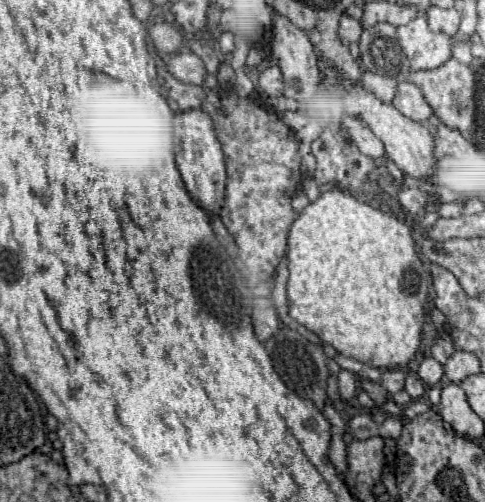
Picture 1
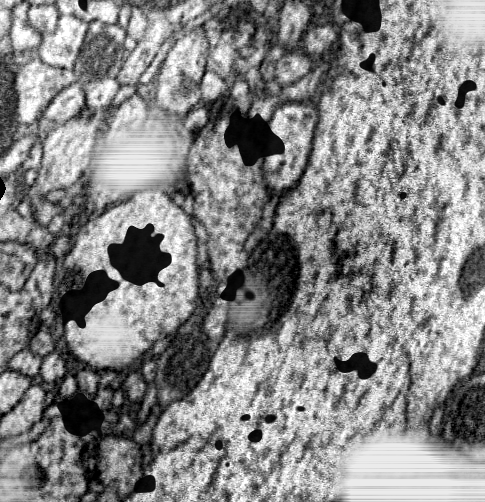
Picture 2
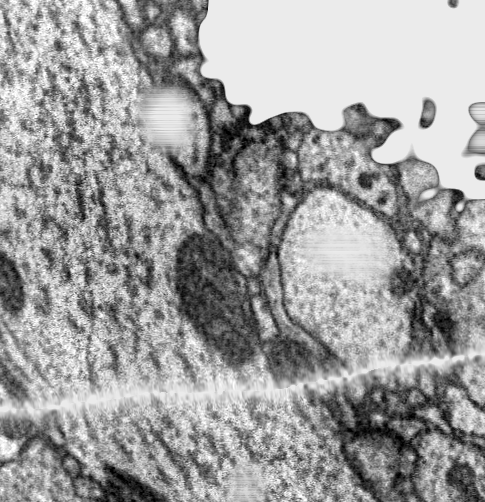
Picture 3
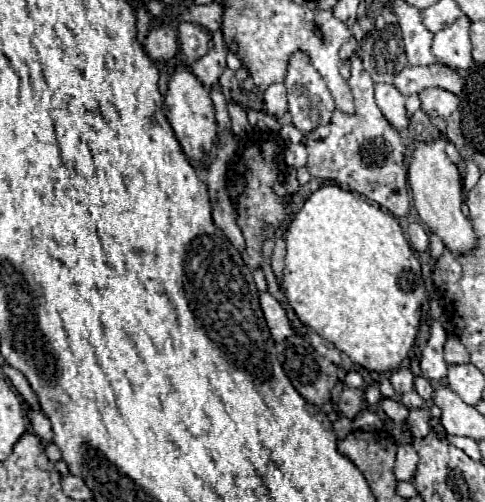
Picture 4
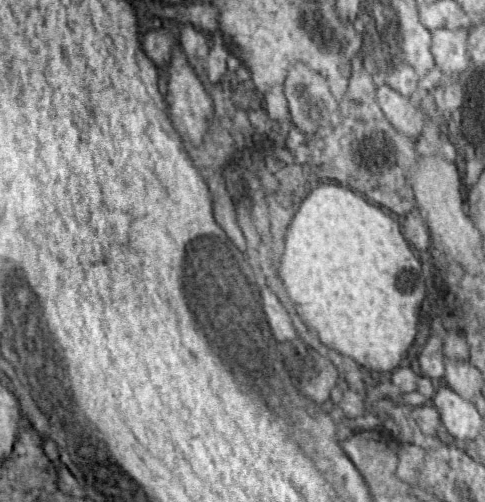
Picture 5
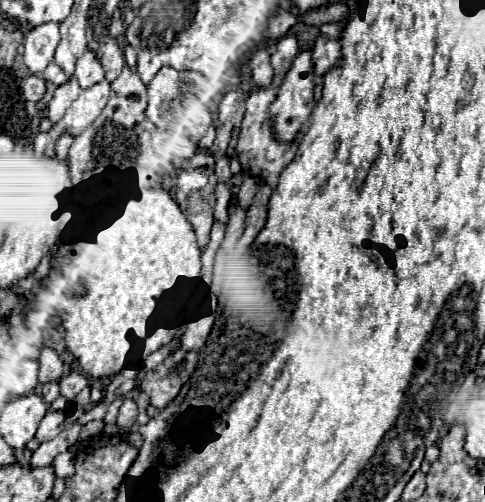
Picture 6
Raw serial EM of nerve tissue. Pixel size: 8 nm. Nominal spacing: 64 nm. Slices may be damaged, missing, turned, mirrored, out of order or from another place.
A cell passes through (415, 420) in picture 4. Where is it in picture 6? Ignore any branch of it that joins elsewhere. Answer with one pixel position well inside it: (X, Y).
(50, 425)

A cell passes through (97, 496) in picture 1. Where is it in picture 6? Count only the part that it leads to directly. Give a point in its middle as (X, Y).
(416, 484)

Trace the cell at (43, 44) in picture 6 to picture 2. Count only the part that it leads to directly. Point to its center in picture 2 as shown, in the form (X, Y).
(24, 39)

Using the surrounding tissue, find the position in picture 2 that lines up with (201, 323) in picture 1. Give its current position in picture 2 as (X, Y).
(283, 323)

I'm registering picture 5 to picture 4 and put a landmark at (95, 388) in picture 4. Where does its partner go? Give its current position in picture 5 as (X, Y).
(95, 388)

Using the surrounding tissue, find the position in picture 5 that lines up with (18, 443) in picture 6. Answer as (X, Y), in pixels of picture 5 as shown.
(462, 437)

